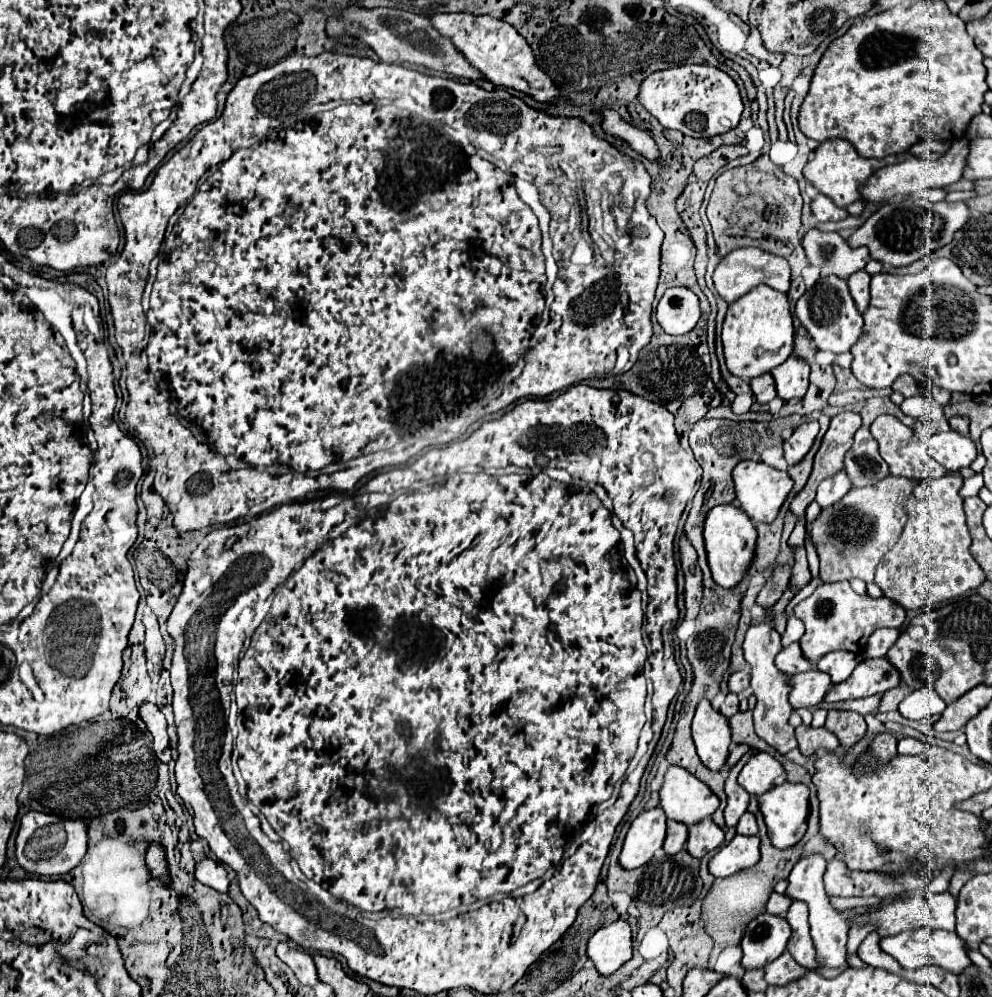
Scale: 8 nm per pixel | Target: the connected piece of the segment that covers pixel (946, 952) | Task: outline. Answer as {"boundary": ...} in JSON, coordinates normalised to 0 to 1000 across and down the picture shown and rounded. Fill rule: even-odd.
{"boundary":[[[920,932],[920,934],[910,934],[902,940],[892,940],[888,942],[888,952],[902,960],[908,970],[912,972],[928,972],[934,968],[945,968],[953,974],[959,974],[963,978],[971,976],[975,970],[979,970],[979,962],[975,958],[975,946],[967,942],[963,934],[936,934],[936,932]]]}

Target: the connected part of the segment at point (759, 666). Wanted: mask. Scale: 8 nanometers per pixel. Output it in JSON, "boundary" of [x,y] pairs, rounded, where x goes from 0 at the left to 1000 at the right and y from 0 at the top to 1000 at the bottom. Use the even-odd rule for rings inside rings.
{"boundary":[[[773,619],[771,623],[757,627],[753,631],[751,643],[749,643],[749,655],[751,655],[751,663],[757,667],[757,691],[759,691],[759,697],[763,699],[763,707],[759,711],[761,733],[779,751],[783,751],[787,757],[791,757],[803,749],[799,729],[793,725],[793,721],[799,713],[799,709],[795,705],[795,695],[797,695],[799,687],[797,687],[797,677],[785,673],[779,665],[779,661],[783,659],[783,653],[787,653],[787,637],[779,629],[779,619]]]}

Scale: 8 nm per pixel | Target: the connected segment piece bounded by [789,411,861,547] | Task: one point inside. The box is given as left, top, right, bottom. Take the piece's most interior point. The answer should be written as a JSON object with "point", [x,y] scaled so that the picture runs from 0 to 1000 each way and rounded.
{"point":[836,461]}

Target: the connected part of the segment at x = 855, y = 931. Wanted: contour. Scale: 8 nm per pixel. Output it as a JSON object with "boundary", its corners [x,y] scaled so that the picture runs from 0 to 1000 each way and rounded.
{"boundary":[[[858,930],[855,935],[854,956],[863,957],[870,942],[878,936],[878,930]]]}

